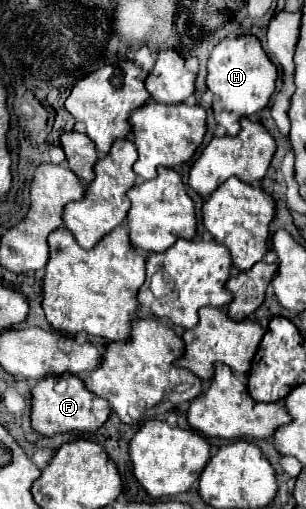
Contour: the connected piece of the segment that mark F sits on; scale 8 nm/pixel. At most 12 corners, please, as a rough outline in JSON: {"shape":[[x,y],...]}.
{"shape":[[74,375],[32,389],[32,427],[42,435],[96,431],[108,401]]}

